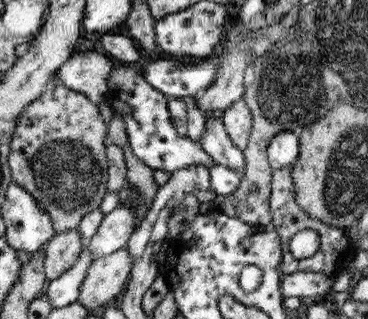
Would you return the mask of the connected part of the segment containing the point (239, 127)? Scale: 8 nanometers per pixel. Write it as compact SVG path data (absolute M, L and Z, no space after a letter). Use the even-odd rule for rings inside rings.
M240 100L232 104L225 112L220 114L220 117L231 142L239 150L245 150L252 131L252 115L245 101Z

